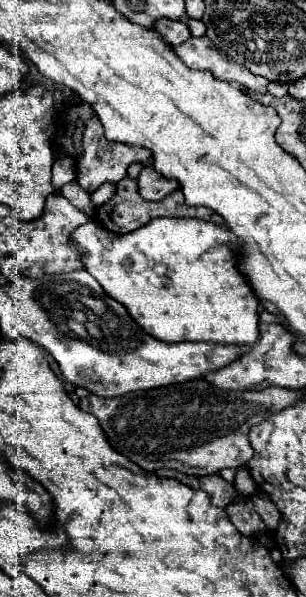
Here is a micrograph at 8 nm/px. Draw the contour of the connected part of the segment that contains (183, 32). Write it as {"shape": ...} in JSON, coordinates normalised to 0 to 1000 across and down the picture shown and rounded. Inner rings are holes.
{"shape":[[[523,32],[510,35],[503,45],[536,69],[549,69],[556,75],[595,75],[608,65],[621,65],[621,49],[601,35],[556,35],[556,32]]]}

